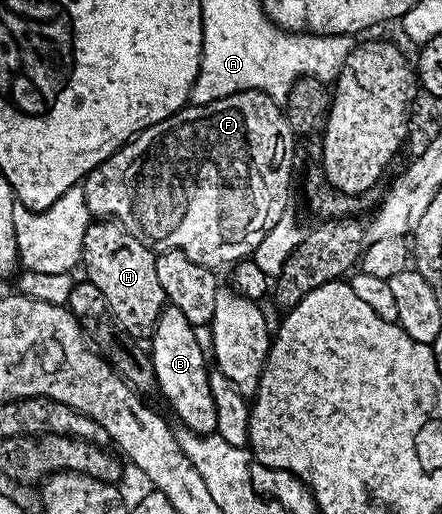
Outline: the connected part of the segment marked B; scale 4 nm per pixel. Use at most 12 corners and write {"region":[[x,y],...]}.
{"region":[[166,305],[151,336],[156,390],[180,426],[216,432],[198,328]]}

